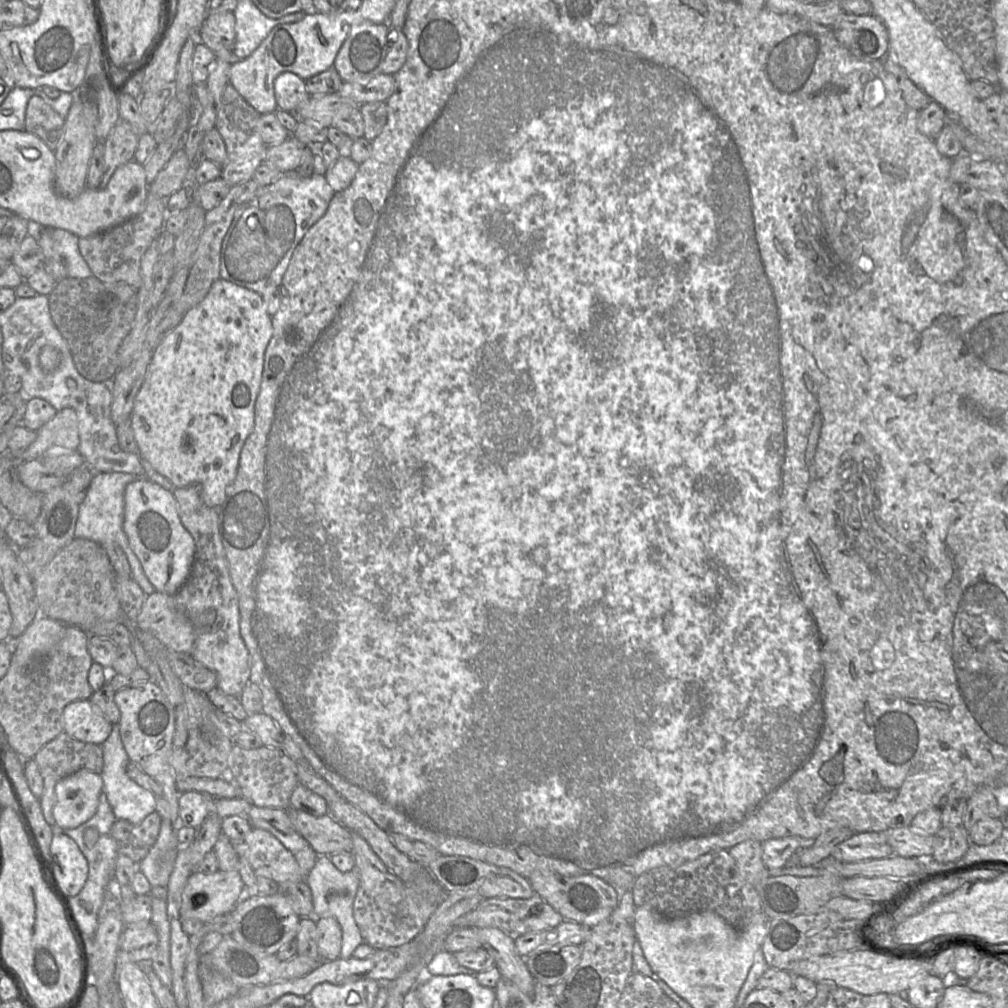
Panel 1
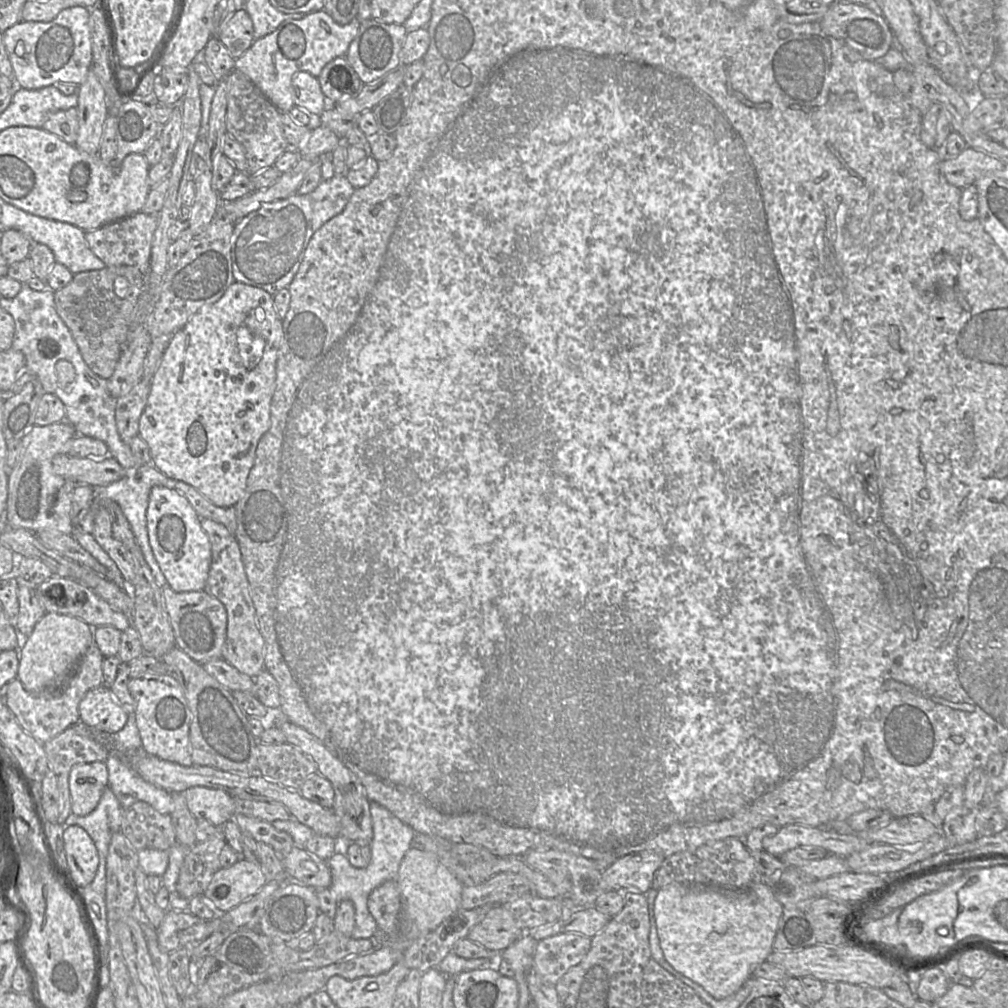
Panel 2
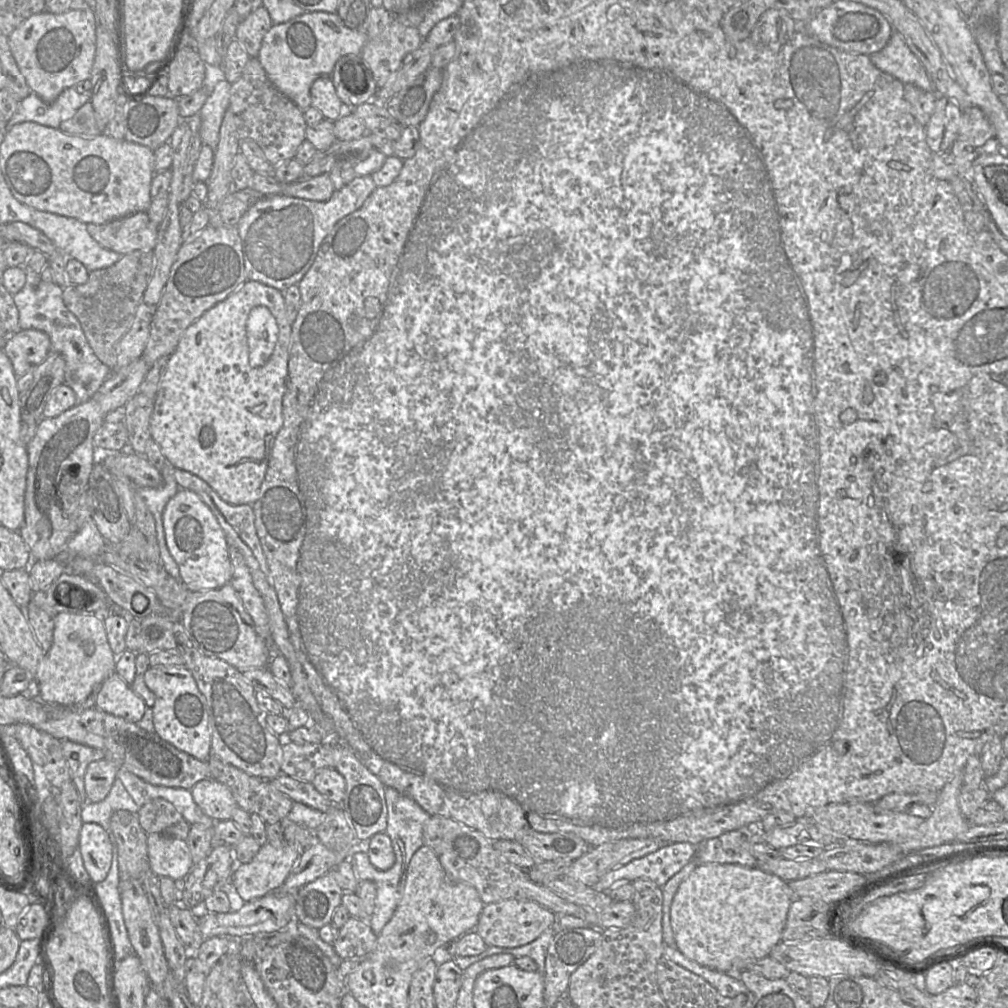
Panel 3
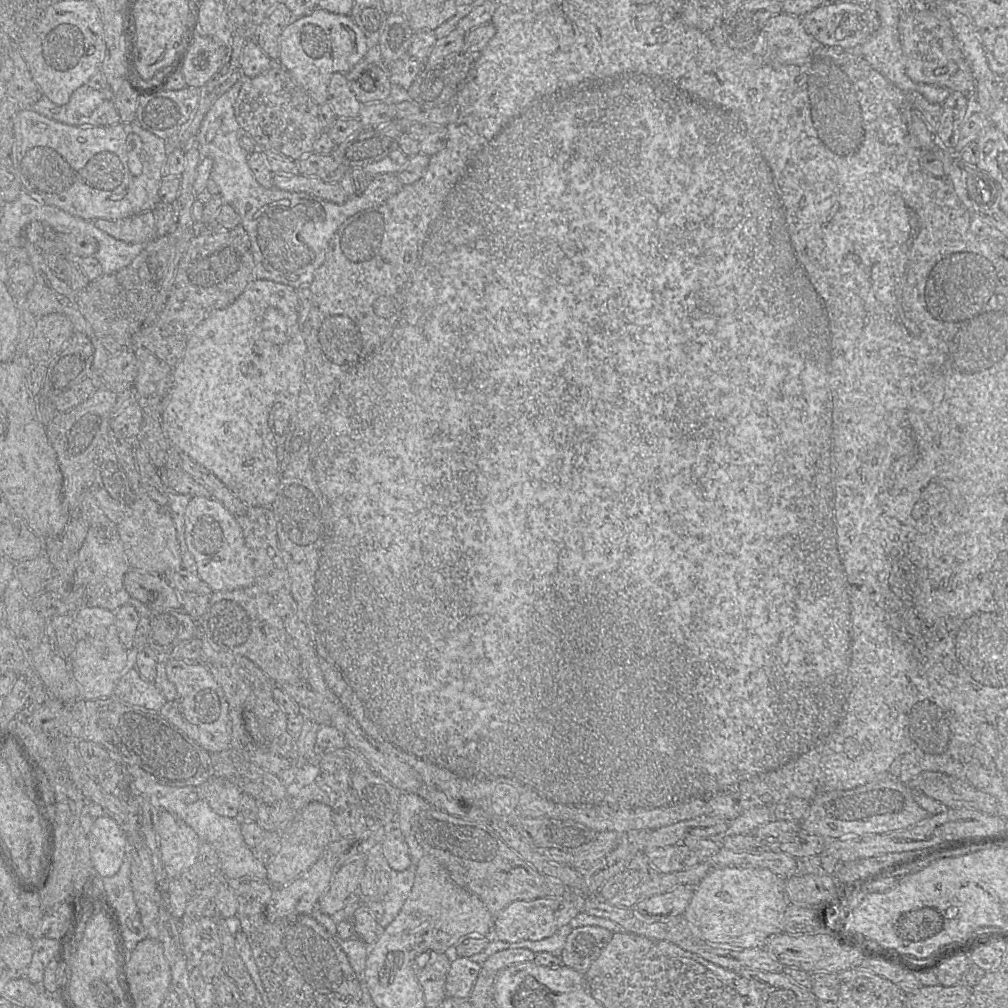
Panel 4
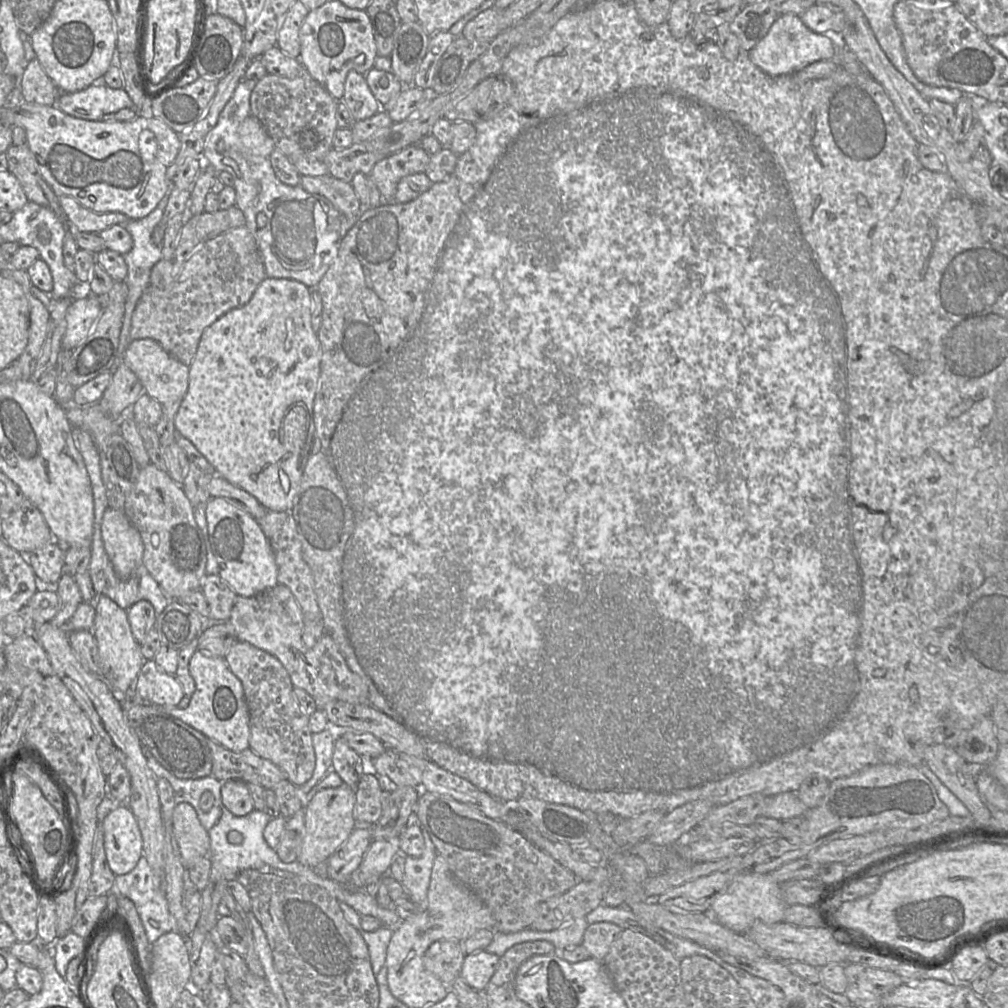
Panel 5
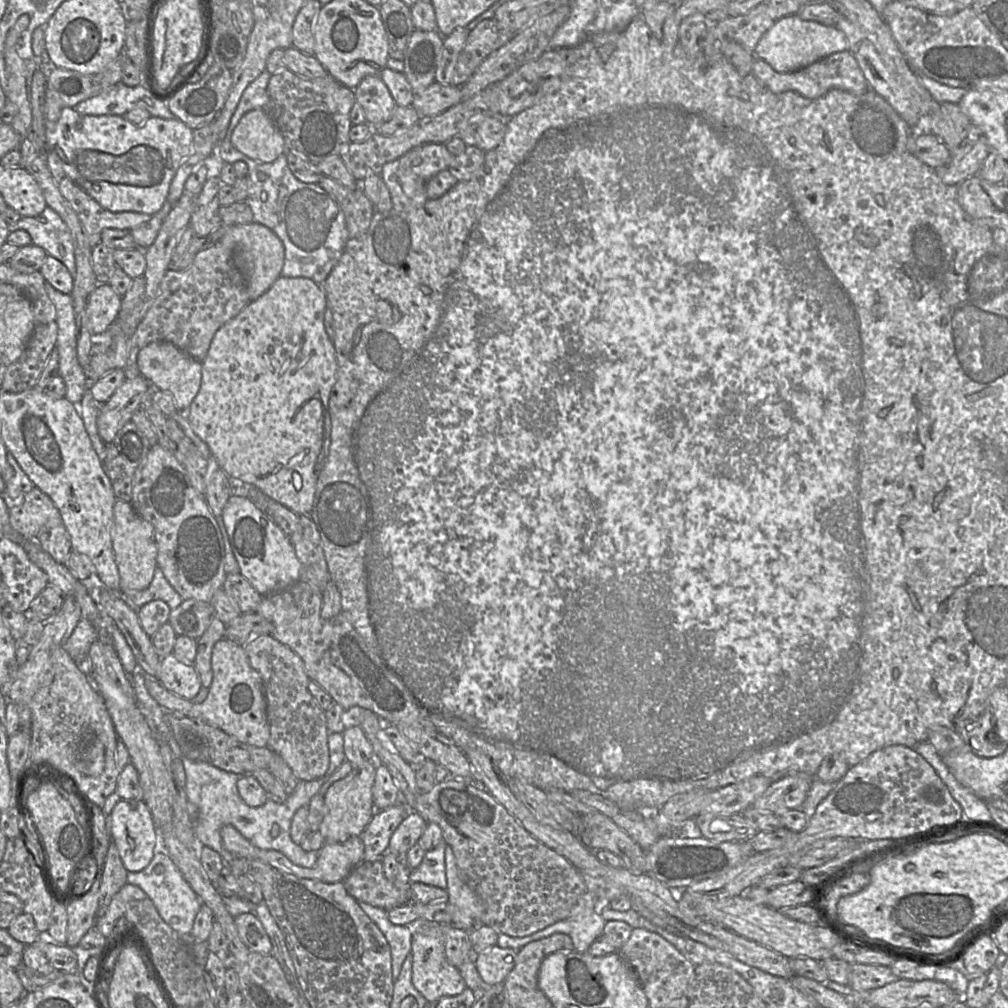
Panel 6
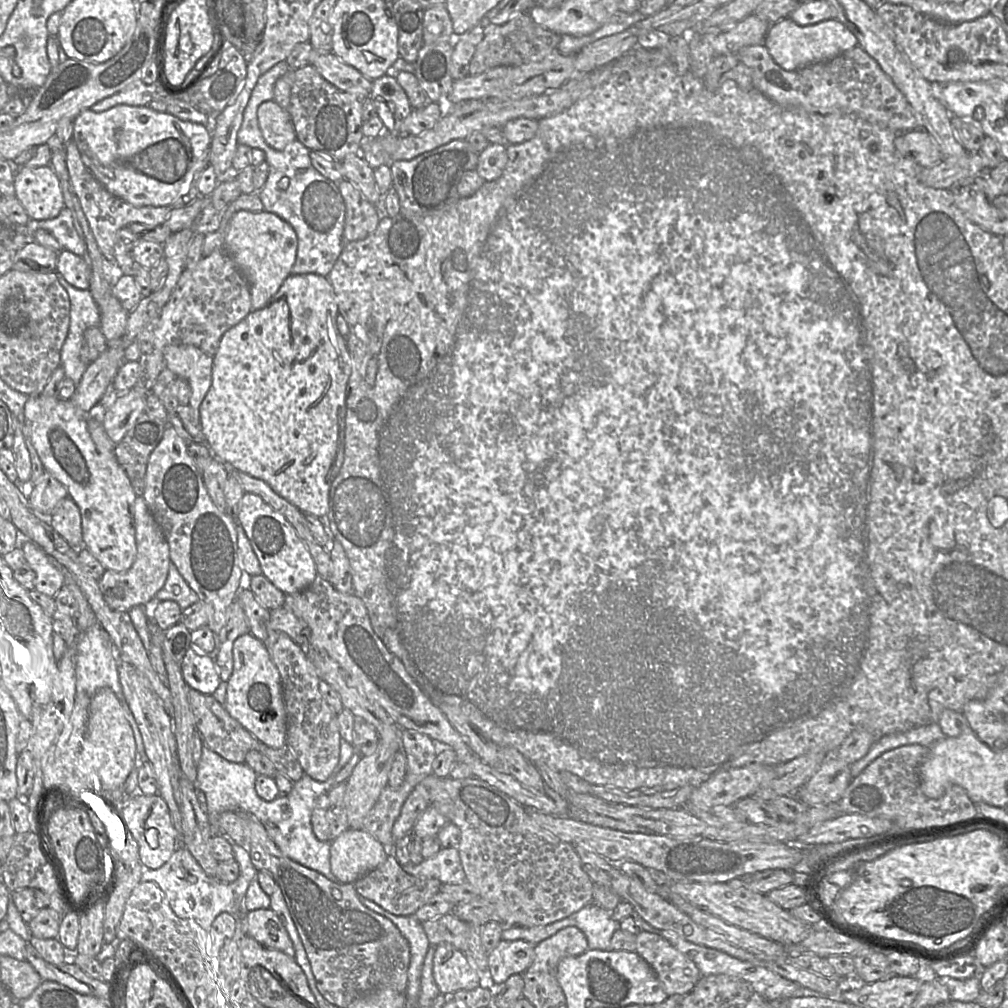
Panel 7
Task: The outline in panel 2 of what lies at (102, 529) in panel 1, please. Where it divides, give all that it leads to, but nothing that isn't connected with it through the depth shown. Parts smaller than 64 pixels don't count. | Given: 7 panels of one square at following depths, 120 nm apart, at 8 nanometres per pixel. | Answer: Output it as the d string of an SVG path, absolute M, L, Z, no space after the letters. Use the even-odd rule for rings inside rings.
M149 449L149 464L140 465L137 468L126 469L125 476L115 482L112 482L105 486L93 487L93 501L89 508L89 510L84 515L80 524L77 526L81 532L84 533L92 533L93 531L93 522L94 516L97 512L99 506L105 501L113 501L119 505L124 516L128 520L131 530L134 535L135 542L139 545L145 561L149 565L152 575L156 581L156 583L163 587L168 586L165 576L163 575L154 555L149 545L148 531L147 531L147 507L149 503L149 495L151 489L155 486L164 486L167 487L167 482L169 481L169 477L163 474L160 470L158 470L154 465L151 464L151 454Z

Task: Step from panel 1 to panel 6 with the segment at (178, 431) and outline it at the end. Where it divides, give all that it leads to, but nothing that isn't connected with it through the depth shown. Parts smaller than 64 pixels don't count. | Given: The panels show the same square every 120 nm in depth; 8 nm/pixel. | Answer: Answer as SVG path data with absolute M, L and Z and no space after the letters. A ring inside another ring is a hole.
M280 276L263 295L250 301L238 315L217 330L206 358L202 361L202 380L199 392L186 414L194 432L207 444L219 467L230 478L256 487L264 495L298 515L308 513L313 506L318 481L315 472L320 464L322 468L331 468L331 473L347 475L346 464L343 464L343 460L354 459L356 435L363 419L363 417L361 419L352 418L347 425L344 425L338 424L337 420L331 420L329 416L329 397L336 381L337 362L333 341L324 323L326 309L326 294L319 284L305 277Z

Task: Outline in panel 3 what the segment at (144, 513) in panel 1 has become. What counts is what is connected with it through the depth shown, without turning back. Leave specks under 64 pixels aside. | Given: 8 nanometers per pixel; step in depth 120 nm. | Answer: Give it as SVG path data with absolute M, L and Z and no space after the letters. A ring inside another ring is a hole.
M179 489L164 508L162 524L167 549L178 566L178 579L188 590L214 590L229 583L232 565L226 535L214 514L196 493Z

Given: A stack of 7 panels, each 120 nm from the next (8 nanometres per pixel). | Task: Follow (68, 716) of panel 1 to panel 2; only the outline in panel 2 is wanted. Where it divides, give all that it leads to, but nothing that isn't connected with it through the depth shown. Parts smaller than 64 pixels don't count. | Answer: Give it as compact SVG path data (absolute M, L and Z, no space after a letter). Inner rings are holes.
M101 684L91 689L79 704L80 722L88 727L115 733L126 724L126 712L109 685Z

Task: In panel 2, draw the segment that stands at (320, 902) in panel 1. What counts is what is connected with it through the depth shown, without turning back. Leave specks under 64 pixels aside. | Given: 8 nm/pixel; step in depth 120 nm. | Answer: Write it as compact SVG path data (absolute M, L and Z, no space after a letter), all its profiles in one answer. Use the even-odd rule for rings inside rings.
M378 803L370 804L373 837L370 841L371 860L366 867L357 868L351 865L346 854L335 853L327 859L332 881L328 888L338 902L350 900L355 908L355 927L351 934L354 939L370 939L378 932L377 922L367 907L370 893L386 881L396 880L400 864L405 854L413 847L416 834L410 826L403 823Z

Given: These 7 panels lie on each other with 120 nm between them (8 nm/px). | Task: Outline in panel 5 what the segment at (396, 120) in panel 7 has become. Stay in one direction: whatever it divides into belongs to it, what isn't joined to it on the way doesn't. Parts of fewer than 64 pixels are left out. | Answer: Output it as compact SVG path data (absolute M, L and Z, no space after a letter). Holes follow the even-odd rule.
M356 71L347 74L344 94L341 100L355 121L372 117L382 110L382 106L372 94L365 76Z

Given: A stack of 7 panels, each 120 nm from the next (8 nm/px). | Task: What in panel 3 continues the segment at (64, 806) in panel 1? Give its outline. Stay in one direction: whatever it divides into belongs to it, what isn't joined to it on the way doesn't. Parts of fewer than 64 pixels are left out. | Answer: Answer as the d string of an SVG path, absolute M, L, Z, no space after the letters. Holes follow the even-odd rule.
M101 759L91 762L85 771L83 787L87 802L100 802L109 793L114 781L118 767L108 761Z

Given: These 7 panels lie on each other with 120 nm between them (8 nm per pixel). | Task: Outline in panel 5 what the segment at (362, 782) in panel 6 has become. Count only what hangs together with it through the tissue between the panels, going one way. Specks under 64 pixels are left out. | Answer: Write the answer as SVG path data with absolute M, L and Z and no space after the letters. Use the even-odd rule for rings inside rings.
M342 783L336 788L326 788L305 805L305 837L297 861L315 868L322 865L348 839L357 827L353 817L355 789Z

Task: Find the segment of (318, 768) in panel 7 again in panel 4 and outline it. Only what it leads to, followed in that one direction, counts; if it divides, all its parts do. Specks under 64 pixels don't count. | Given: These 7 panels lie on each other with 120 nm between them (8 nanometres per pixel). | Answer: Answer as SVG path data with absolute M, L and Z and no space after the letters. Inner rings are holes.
M205 638L202 663L222 687L228 703L230 749L276 775L284 785L294 782L300 771L298 747L295 735L287 730L288 715L273 698L273 690L277 683L248 658L227 652L216 652Z

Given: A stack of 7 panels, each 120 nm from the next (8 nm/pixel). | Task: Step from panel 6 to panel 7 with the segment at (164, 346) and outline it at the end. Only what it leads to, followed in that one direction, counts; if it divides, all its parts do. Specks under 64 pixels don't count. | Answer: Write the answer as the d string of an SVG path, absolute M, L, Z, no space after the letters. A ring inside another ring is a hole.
M171 345L171 346L167 346L164 349L164 359L165 359L167 369L173 372L177 377L185 379L188 382L191 389L191 396L188 405L191 406L193 411L197 411L197 417L199 419L199 423L201 426L199 411L200 411L201 403L203 402L212 384L213 357L205 354L203 351L201 351L200 349L192 345Z

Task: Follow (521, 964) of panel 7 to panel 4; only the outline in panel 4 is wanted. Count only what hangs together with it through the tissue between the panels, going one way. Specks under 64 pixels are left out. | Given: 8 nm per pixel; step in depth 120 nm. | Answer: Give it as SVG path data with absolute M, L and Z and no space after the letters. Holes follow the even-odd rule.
M458 957L452 961L446 978L446 996L469 998L480 969L481 964L469 958Z

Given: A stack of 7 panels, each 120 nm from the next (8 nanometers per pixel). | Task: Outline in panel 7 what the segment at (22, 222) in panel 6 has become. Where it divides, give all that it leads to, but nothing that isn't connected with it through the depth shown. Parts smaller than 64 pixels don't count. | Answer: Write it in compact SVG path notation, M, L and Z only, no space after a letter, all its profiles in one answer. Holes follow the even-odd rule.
M64 207L59 215L53 219L30 219L25 226L32 234L39 229L48 232L58 241L62 250L68 250L84 257L88 261L85 241L75 228L74 216L71 209Z

